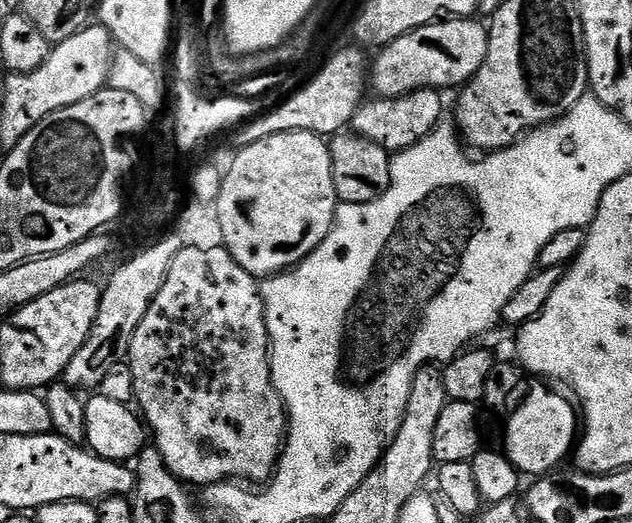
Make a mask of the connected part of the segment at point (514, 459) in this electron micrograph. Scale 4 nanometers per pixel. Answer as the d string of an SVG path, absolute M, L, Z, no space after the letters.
M530 384L526 388L520 407L504 422L505 458L522 475L549 475L560 470L568 457L570 460L579 440L579 413L574 402L564 392L548 389L548 384L537 384L541 385Z

